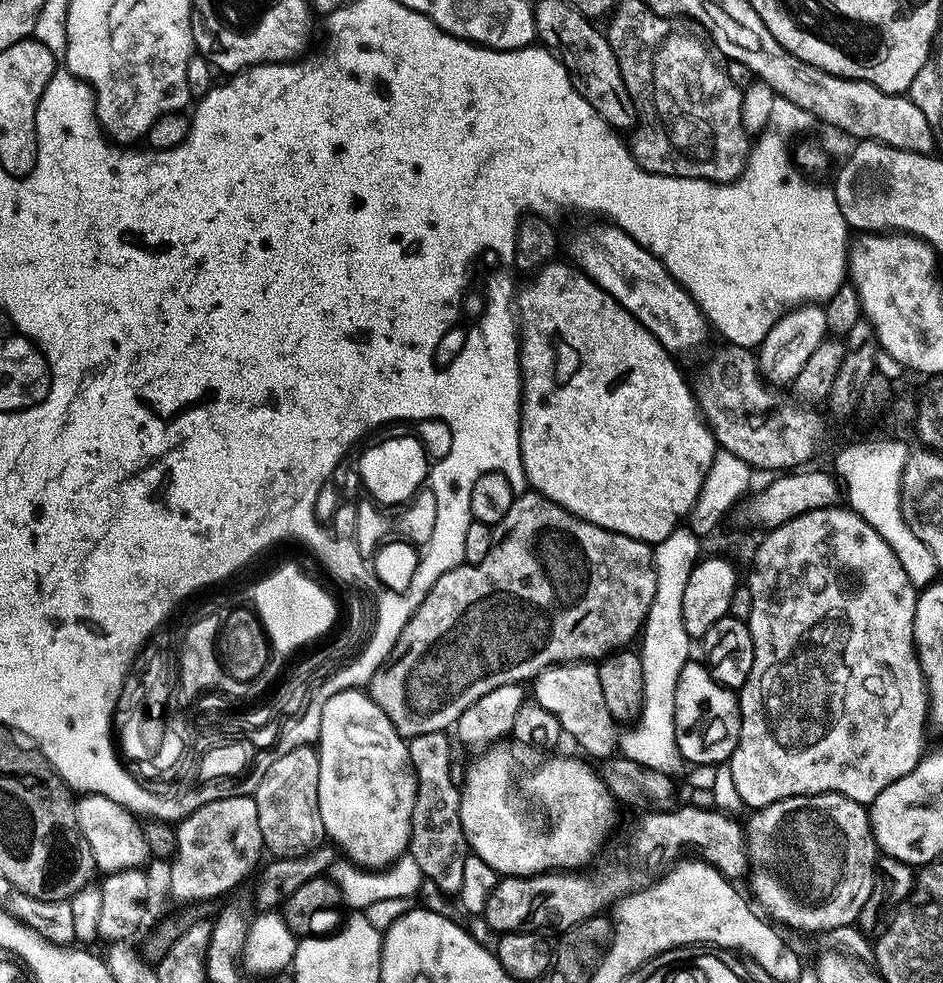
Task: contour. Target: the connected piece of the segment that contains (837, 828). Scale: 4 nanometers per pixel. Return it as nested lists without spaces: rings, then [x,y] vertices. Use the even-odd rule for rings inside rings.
[[[823,792],[813,796],[782,798],[770,806],[755,809],[749,816],[752,817],[748,824],[746,820],[746,881],[752,887],[751,899],[777,925],[785,924],[800,932],[827,934],[838,926],[859,921],[862,906],[866,906],[866,898],[870,898],[870,890],[874,886],[878,859],[870,812],[865,805],[837,792]]]

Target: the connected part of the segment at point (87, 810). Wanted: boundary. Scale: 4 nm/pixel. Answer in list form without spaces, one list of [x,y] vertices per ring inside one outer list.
[[[84,794],[75,801],[76,827],[83,843],[91,848],[97,869],[101,873],[122,872],[125,868],[140,868],[150,860],[145,840],[145,825],[136,821],[137,813],[110,802],[105,796]]]

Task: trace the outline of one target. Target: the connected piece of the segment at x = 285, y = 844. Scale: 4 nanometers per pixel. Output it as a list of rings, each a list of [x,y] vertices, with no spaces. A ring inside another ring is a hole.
[[[298,746],[298,750],[290,750],[290,754],[279,756],[266,770],[266,776],[259,783],[254,799],[258,806],[258,826],[262,829],[262,838],[269,857],[306,856],[325,843],[322,813],[318,810],[319,765],[320,753],[315,747]]]

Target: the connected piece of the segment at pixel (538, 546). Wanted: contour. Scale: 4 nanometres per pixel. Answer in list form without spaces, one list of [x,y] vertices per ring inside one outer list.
[[[527,491],[517,495],[512,501],[510,510],[506,510],[506,518],[498,522],[495,531],[508,532],[500,541],[491,545],[486,558],[477,564],[462,563],[454,570],[440,572],[432,581],[432,588],[424,595],[423,602],[414,610],[414,614],[405,623],[402,634],[397,638],[392,650],[391,659],[383,664],[374,674],[372,681],[366,685],[366,691],[372,700],[390,718],[390,722],[400,731],[401,736],[411,738],[418,734],[434,734],[451,729],[456,719],[466,711],[482,694],[490,694],[494,686],[506,686],[531,681],[545,672],[553,664],[574,664],[577,662],[599,662],[613,652],[627,649],[632,639],[641,635],[644,621],[654,602],[656,594],[656,558],[653,545],[642,542],[638,538],[630,538],[626,534],[618,534],[614,530],[606,530],[602,526],[594,526],[573,512],[567,512],[562,506],[550,502],[539,492]]]

